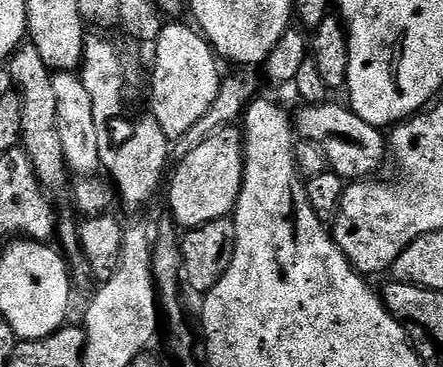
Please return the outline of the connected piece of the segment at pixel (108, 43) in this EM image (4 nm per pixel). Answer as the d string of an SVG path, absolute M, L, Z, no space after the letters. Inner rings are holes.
M89 36L85 40L82 76L86 83L86 91L90 91L90 99L94 103L94 123L98 127L100 144L100 165L109 173L107 176L119 200L121 197L130 208L140 209L155 199L163 181L165 184L166 174L169 172L170 139L151 115L144 115L144 118L133 127L132 134L121 145L112 145L112 133L108 130L108 124L124 109L124 96L128 93L128 65L124 62L119 47L110 38Z

